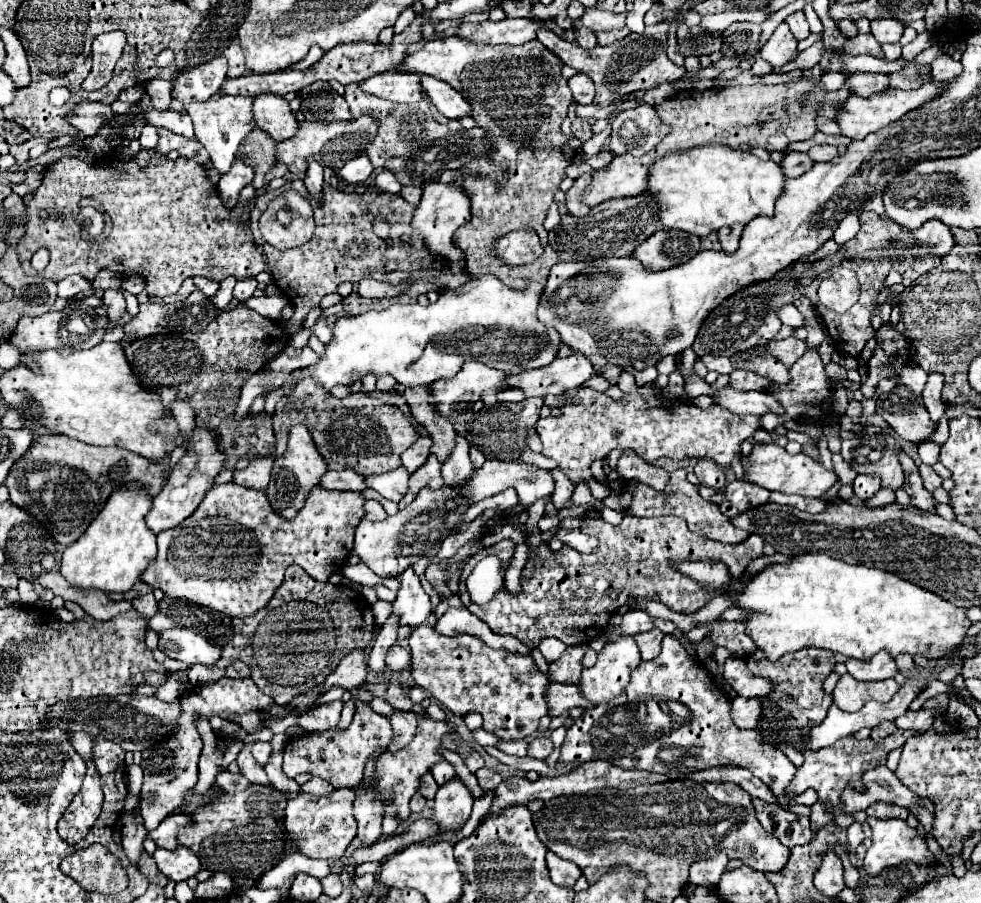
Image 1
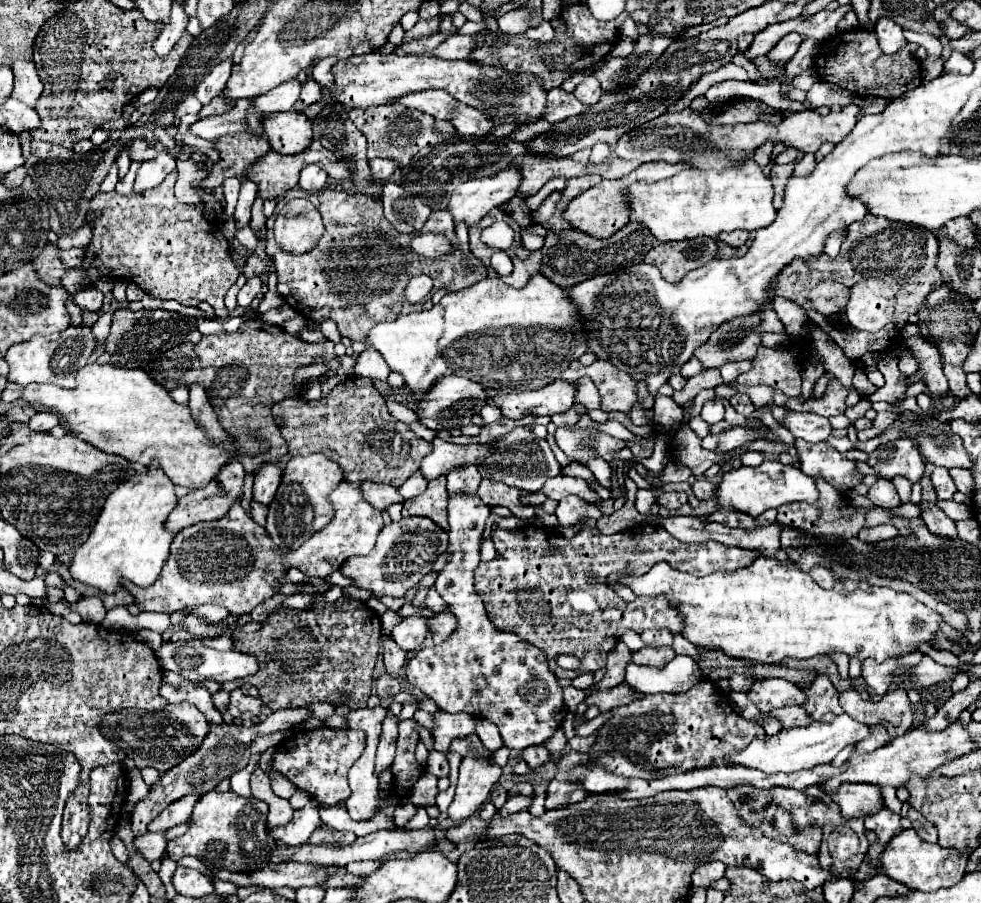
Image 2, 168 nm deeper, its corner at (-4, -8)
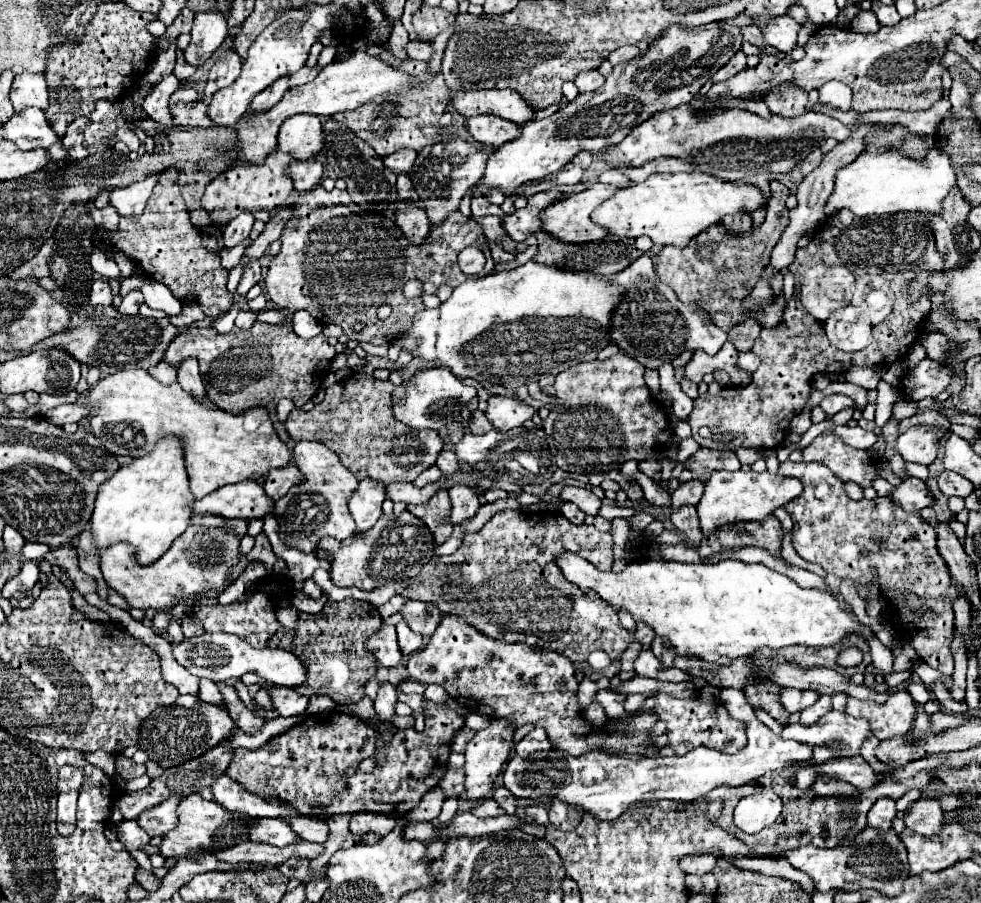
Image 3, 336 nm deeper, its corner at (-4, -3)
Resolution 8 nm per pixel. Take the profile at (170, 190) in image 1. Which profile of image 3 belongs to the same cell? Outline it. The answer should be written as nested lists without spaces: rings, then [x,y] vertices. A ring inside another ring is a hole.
[[[168,168],[158,186],[154,188],[148,204],[140,216],[120,218],[118,230],[110,236],[110,246],[124,252],[132,262],[142,268],[142,274],[166,284],[180,302],[198,302],[206,316],[220,318],[226,314],[234,300],[226,290],[226,280],[230,270],[224,270],[220,256],[206,250],[202,244],[202,232],[190,222],[188,208],[180,196],[178,188],[178,168]]]

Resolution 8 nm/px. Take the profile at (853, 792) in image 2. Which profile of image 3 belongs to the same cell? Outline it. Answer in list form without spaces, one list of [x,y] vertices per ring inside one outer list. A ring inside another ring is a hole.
[[[822,776],[816,778],[812,790],[818,796],[832,796],[832,794],[842,796],[842,794],[854,794],[854,792],[858,792],[858,788],[852,786],[852,784],[848,784],[848,782],[842,782],[838,778],[822,778]]]

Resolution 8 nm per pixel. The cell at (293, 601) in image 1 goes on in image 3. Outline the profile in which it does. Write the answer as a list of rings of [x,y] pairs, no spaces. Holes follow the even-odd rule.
[[[344,600],[336,604],[326,604],[320,614],[304,614],[298,616],[296,628],[280,628],[272,640],[268,640],[270,648],[284,648],[300,658],[306,668],[306,682],[296,686],[294,692],[310,698],[310,696],[328,696],[336,704],[356,704],[364,694],[364,686],[370,678],[376,676],[376,658],[366,650],[366,640],[378,632],[382,626],[382,618],[378,610],[370,604],[358,600]]]

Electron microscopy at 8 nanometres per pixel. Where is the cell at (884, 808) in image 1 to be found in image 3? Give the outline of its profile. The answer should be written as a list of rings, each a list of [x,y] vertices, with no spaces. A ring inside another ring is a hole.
[[[880,798],[868,812],[868,826],[878,832],[886,832],[892,828],[892,820],[894,820],[896,812],[898,810],[896,810],[896,804],[892,798]]]

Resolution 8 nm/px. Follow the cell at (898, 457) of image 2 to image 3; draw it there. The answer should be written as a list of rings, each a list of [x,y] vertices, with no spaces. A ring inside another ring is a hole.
[[[914,426],[898,436],[894,452],[898,452],[906,462],[918,462],[928,466],[938,454],[940,438],[942,432],[936,430],[936,426]]]

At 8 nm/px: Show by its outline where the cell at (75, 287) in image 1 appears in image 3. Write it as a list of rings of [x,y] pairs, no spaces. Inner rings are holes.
[[[96,280],[90,290],[90,304],[92,306],[110,306],[112,304],[112,292],[106,280]]]

